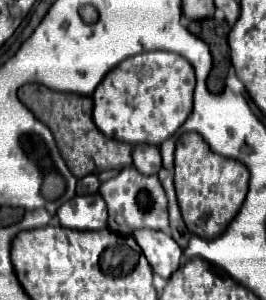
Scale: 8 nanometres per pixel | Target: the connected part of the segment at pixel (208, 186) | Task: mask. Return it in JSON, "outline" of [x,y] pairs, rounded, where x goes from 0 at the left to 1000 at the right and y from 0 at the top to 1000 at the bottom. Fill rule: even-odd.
{"outline":[[[741,440],[680,447],[658,493],[658,640],[688,740],[718,780],[793,800],[846,773],[929,653],[936,567],[891,533],[816,520]]]}

